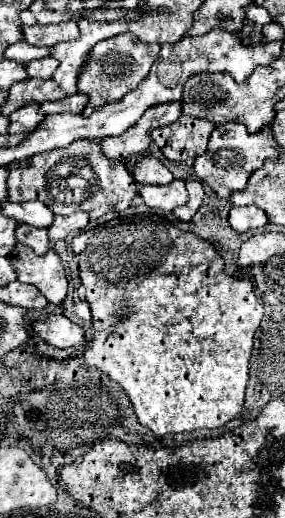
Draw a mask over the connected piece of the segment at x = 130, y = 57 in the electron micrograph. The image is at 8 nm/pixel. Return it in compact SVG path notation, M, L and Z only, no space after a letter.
M130 32L98 42L92 48L90 58L84 66L84 72L78 80L78 92L84 92L90 96L90 102L82 114L90 116L94 110L102 108L104 104L116 102L124 98L128 92L132 92L148 76L152 64L158 58L158 52L160 52L158 44L142 44L136 36L130 36Z

